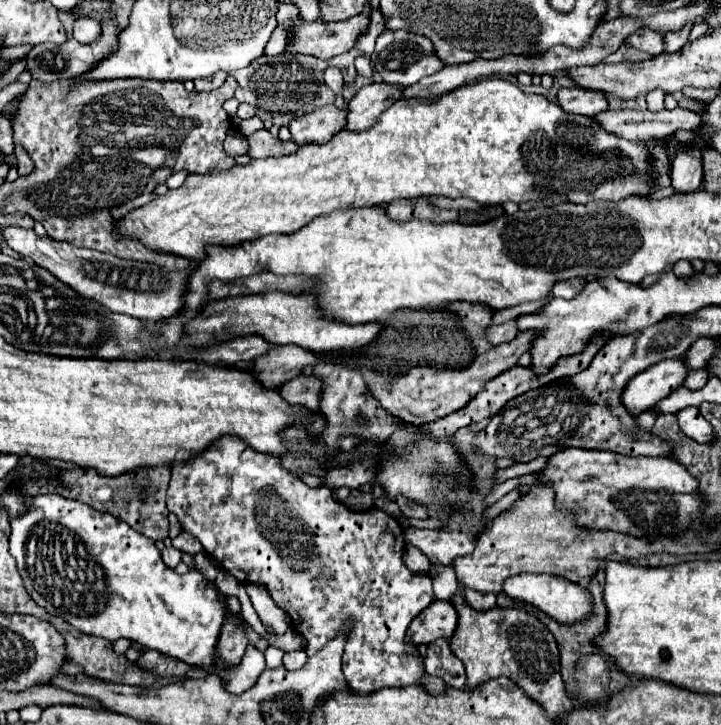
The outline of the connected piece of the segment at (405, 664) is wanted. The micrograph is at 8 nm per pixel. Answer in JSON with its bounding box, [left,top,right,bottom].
[167,436,433,694]

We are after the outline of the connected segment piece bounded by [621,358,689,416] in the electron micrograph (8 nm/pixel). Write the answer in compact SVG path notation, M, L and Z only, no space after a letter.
M675 358L673 362L659 362L635 374L621 394L621 404L627 408L629 414L637 416L649 408L653 408L659 400L667 398L673 390L677 390L685 376L687 368L683 358Z

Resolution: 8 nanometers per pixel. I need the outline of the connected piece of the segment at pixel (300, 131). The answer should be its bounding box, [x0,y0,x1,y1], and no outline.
[289,104,347,144]

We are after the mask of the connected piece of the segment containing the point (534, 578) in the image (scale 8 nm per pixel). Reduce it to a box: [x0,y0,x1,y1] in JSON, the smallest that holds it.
[503,574,591,622]

